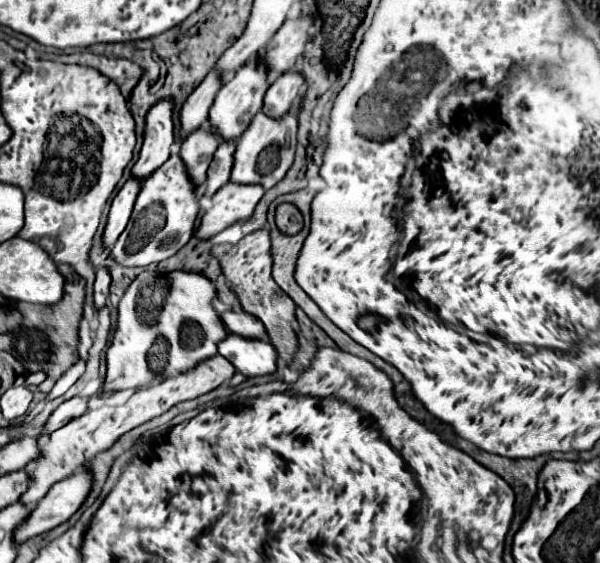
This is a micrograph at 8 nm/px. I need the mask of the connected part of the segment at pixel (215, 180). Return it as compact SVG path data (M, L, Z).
M225 142L217 148L207 174L207 184L205 184L207 198L213 198L211 194L217 194L217 190L221 190L221 186L225 186L225 182L231 180L229 174L233 168L233 150L235 150L235 144L231 142Z

